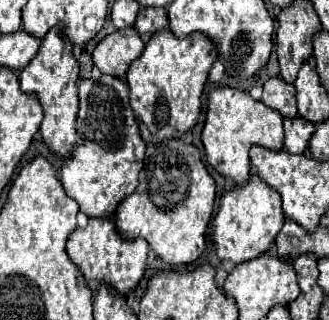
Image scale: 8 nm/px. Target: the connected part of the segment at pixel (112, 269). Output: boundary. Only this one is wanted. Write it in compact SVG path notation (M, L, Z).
M89 219L85 229L75 229L67 241L67 255L79 267L85 283L95 293L99 283L109 283L121 297L131 295L145 277L149 247L143 239L125 241L113 223L113 219Z

